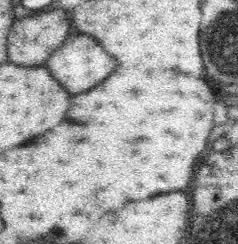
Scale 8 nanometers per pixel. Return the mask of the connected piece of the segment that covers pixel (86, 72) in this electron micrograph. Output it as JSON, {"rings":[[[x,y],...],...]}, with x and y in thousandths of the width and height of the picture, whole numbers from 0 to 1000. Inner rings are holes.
{"rings":[[[286,139],[269,176],[210,225],[193,270],[218,311],[261,344],[261,361],[286,369],[294,385],[336,385],[336,377],[378,369],[387,352],[420,344],[487,287],[487,254],[437,213],[437,197],[395,156],[345,148],[345,139],[328,148]]]}

